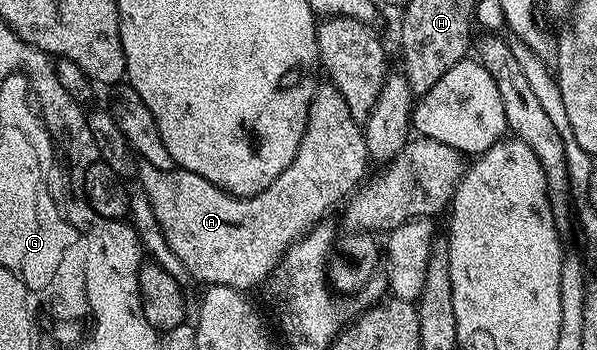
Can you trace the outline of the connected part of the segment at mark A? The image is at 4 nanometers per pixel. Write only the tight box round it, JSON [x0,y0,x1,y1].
[138,85,369,292]

